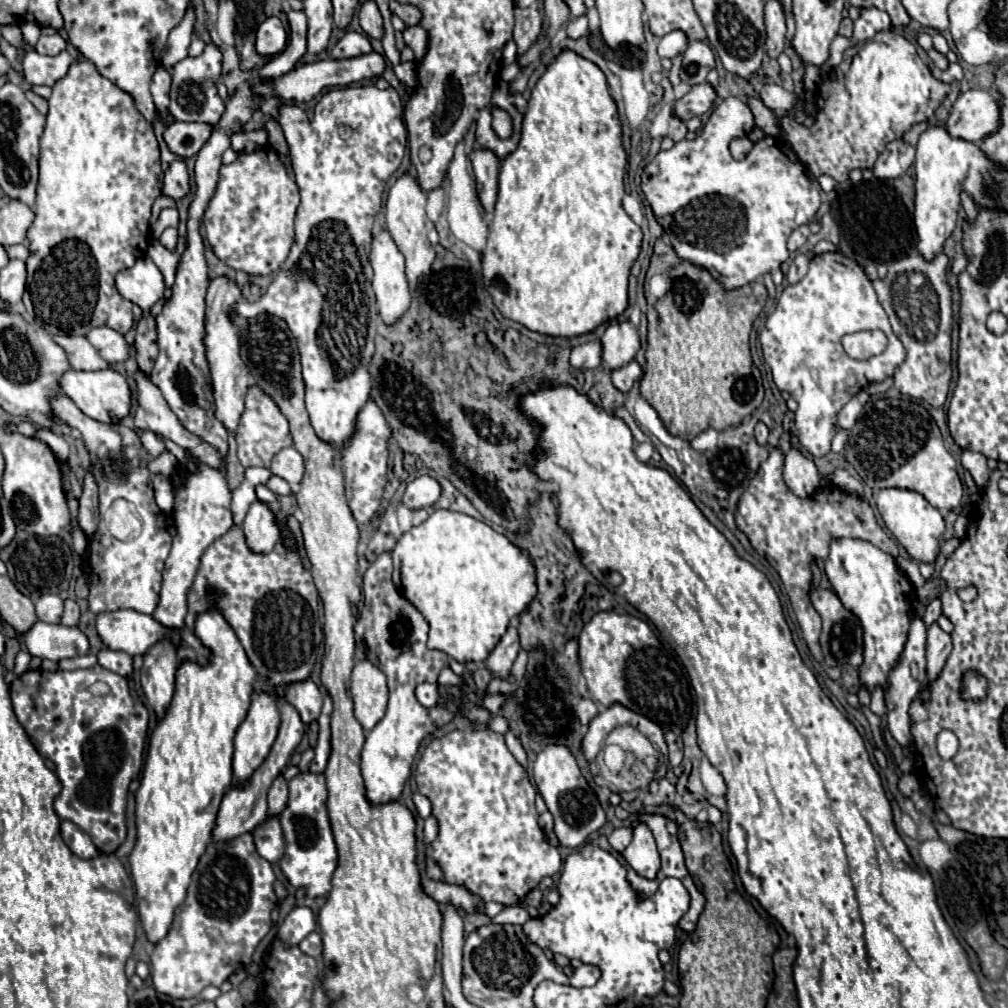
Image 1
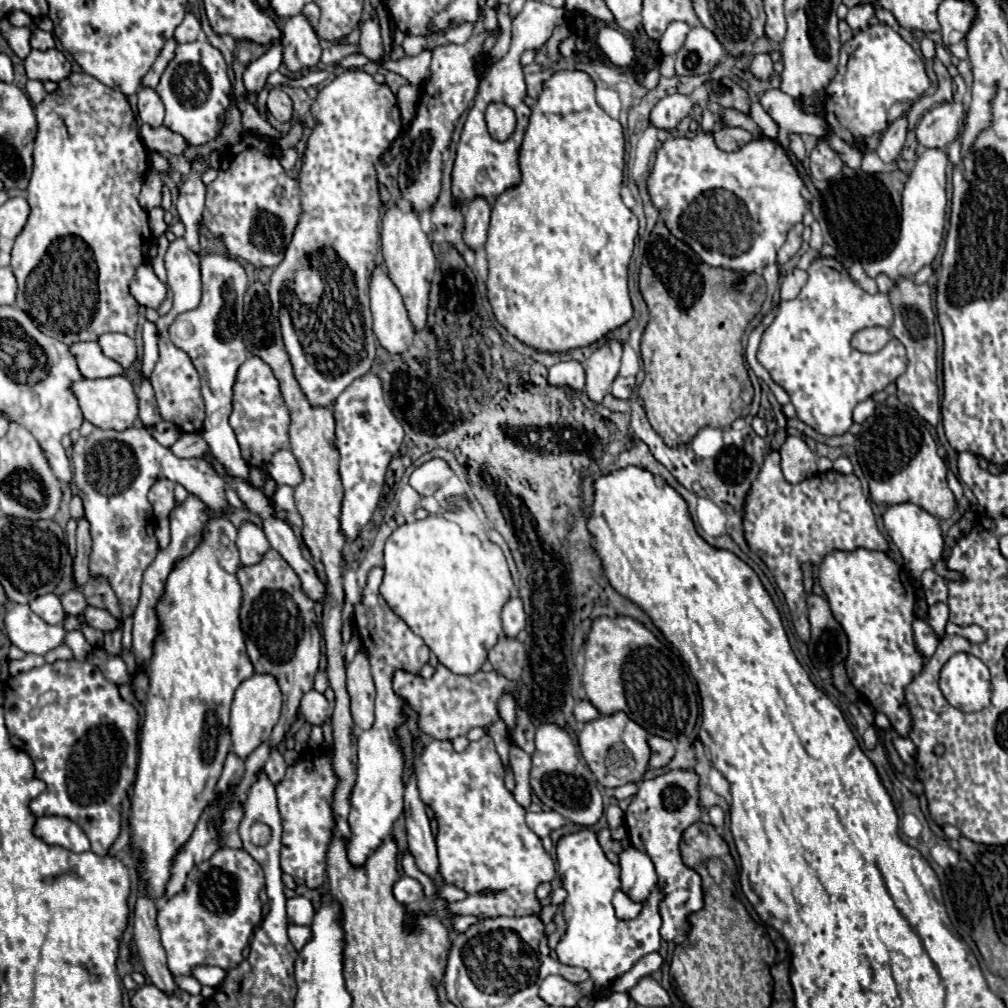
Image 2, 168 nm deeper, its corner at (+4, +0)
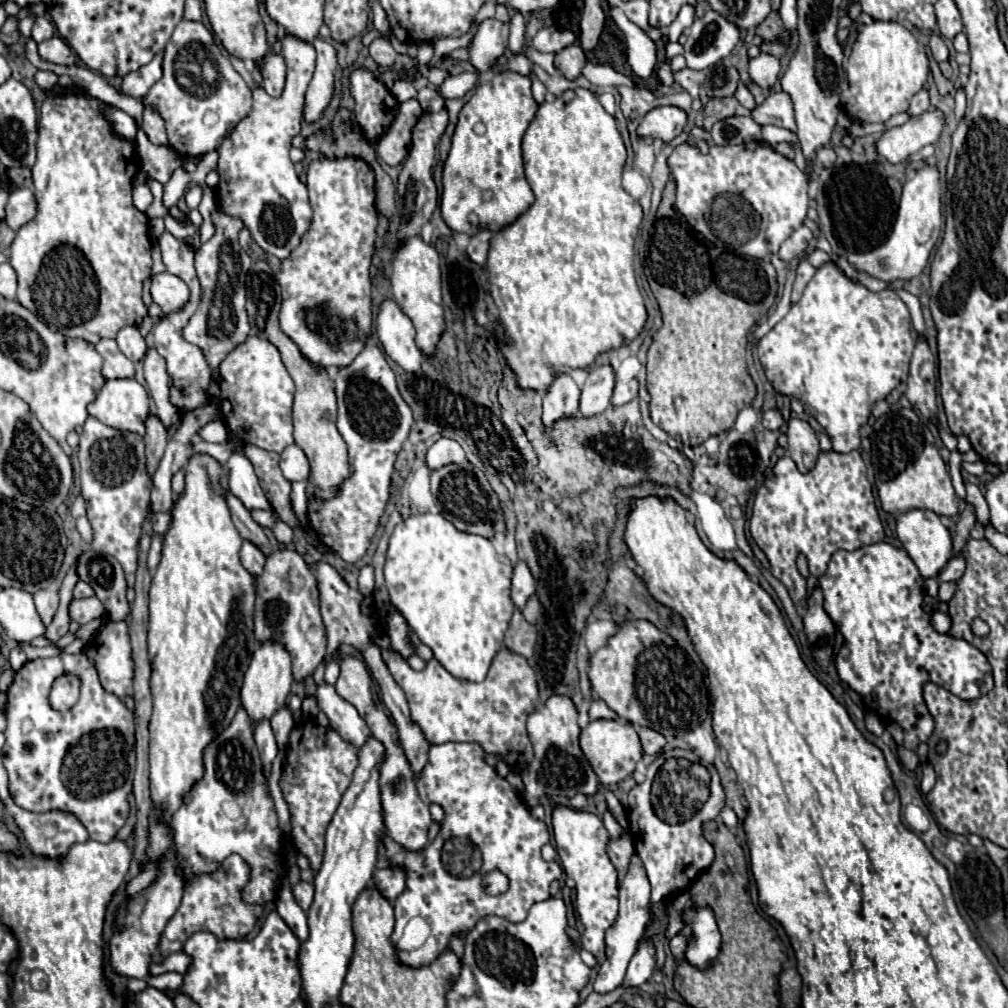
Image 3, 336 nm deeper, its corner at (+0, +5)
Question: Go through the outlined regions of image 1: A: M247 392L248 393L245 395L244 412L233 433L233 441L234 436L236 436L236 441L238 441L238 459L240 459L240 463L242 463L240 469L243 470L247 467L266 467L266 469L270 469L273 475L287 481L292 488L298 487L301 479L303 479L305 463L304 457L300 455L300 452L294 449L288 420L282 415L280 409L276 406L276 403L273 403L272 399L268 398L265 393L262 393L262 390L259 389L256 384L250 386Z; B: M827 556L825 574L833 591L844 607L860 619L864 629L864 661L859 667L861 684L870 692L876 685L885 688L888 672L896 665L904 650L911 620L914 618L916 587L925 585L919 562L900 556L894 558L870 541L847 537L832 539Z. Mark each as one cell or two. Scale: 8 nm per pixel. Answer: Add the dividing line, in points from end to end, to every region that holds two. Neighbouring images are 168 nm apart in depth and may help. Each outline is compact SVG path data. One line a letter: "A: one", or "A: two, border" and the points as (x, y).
A: two, border (292, 446), (282, 448), (270, 460), (269, 468)
B: two, border (895, 558), (894, 560), (898, 568), (915, 587)

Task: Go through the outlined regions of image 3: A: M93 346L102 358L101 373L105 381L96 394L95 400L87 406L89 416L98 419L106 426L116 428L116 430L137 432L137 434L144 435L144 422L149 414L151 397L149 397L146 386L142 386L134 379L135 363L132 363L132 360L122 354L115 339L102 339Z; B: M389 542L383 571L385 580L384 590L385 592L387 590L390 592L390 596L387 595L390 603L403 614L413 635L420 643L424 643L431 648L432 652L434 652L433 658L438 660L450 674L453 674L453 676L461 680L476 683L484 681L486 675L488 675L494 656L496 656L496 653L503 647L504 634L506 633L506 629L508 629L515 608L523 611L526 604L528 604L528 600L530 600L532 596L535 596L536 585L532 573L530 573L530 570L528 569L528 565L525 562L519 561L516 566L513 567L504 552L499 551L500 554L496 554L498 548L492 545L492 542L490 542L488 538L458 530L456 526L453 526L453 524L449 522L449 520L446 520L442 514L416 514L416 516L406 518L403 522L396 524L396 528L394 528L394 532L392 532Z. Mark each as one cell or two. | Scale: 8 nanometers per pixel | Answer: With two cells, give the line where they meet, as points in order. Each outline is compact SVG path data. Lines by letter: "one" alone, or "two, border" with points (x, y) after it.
A: two, border (133, 377), (119, 377), (105, 379)
B: two, border (513, 567), (510, 578), (509, 598), (515, 607)

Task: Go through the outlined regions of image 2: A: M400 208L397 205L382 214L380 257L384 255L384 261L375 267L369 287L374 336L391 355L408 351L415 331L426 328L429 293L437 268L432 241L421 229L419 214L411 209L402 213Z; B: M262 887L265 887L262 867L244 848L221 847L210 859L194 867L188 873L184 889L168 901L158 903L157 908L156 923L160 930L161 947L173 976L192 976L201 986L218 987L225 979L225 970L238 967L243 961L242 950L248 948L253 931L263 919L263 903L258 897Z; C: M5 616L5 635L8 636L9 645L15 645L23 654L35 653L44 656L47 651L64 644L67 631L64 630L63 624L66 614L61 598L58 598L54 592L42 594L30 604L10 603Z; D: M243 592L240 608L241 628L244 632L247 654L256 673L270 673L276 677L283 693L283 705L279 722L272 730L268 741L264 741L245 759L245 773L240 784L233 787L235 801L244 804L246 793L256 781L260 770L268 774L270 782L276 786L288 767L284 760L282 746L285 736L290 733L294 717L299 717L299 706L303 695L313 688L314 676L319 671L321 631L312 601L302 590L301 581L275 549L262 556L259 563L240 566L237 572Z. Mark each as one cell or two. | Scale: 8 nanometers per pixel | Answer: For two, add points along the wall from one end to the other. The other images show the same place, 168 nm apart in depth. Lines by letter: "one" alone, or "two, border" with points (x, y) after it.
A: two, border (381, 263), (387, 277), (399, 293), (407, 312), (407, 317), (415, 330)
B: two, border (225, 969), (212, 964), (197, 964), (191, 970), (191, 975)
C: two, border (29, 604), (29, 607), (49, 624), (62, 624)
D: two, border (279, 746), (272, 744), (268, 748), (268, 756), (262, 766), (263, 769)

